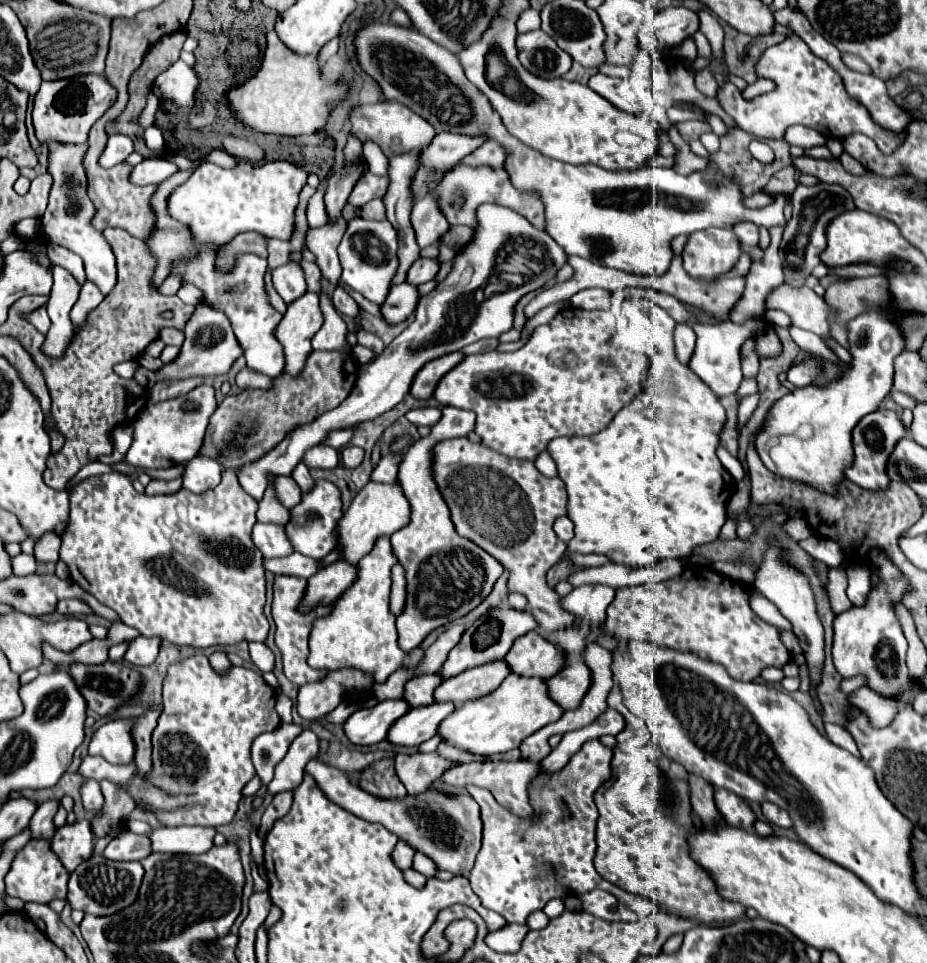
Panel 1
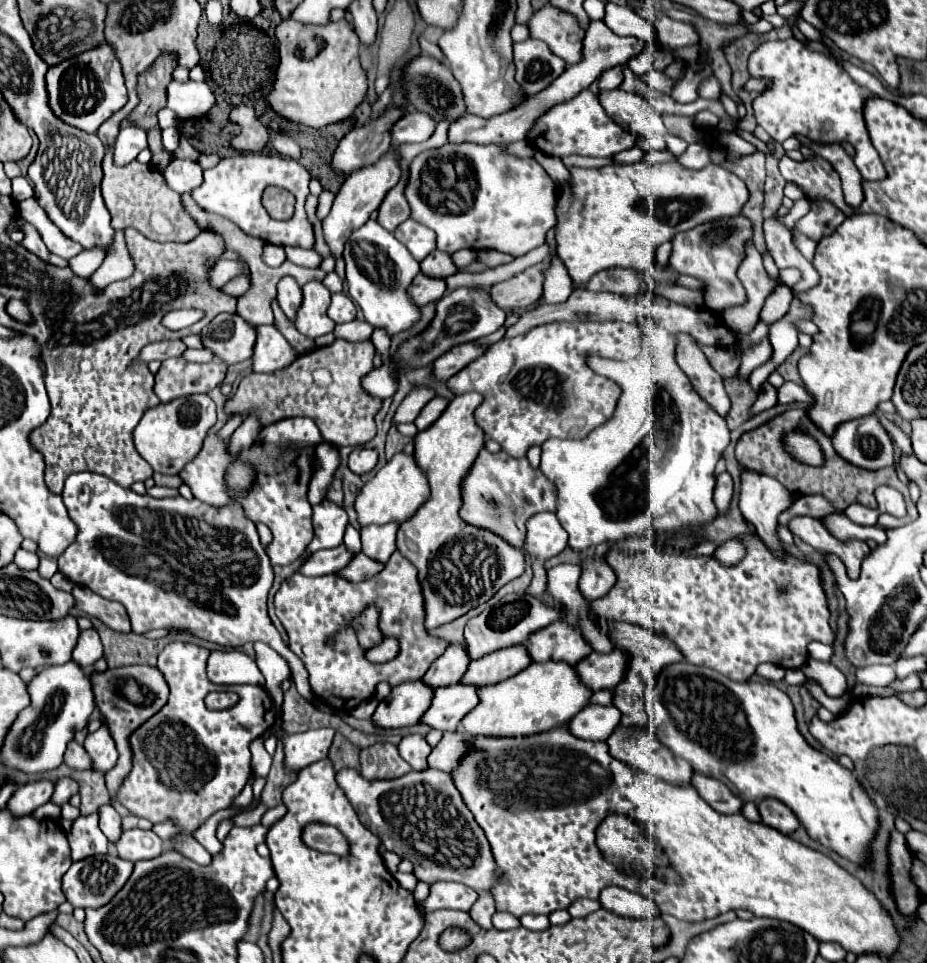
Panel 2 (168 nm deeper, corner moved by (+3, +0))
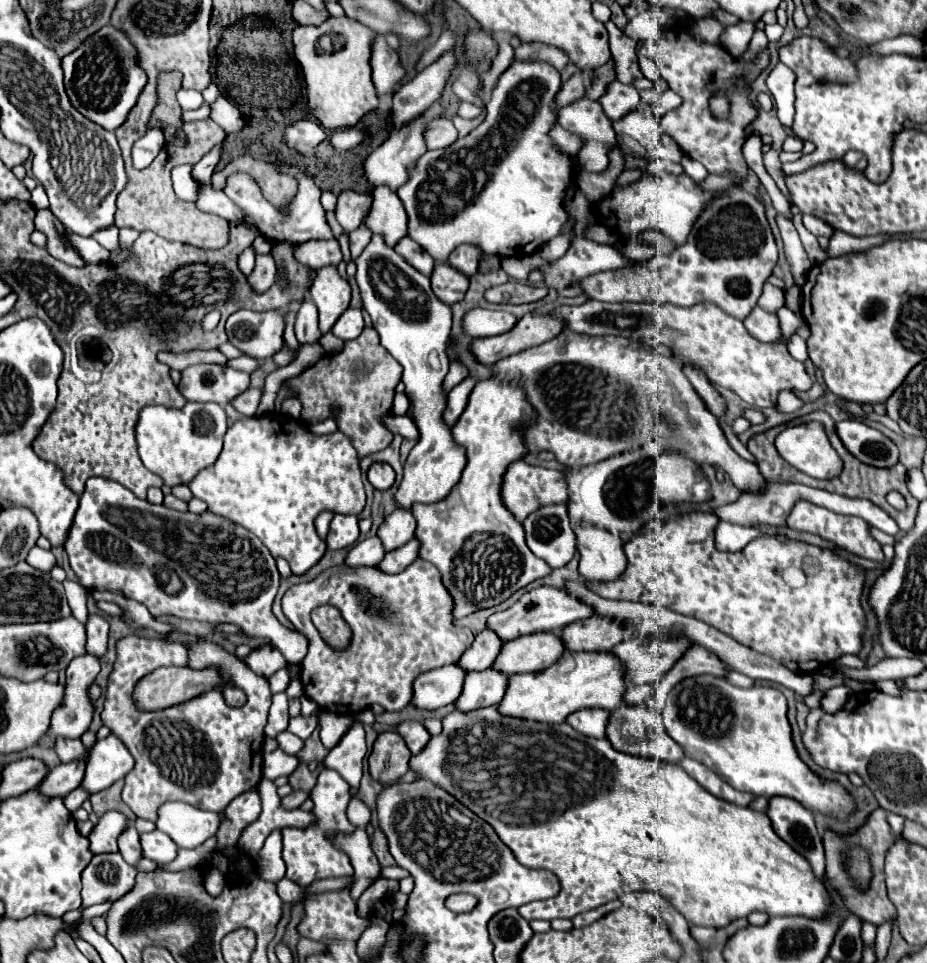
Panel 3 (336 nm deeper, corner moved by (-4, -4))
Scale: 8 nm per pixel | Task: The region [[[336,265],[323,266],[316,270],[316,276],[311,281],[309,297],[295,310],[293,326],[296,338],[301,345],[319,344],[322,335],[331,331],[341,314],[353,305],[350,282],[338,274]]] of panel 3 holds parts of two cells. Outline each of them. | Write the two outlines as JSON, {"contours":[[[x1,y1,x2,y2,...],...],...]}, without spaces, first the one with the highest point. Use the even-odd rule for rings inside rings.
{"contours":[[[336,267,318,268,309,290,308,298,312,299,319,312,319,327,323,335,331,331,341,314,353,305,350,282,338,274]],[[307,298,299,308,296,308,293,329,301,345,320,343,323,334,319,327,319,312,312,299]]]}

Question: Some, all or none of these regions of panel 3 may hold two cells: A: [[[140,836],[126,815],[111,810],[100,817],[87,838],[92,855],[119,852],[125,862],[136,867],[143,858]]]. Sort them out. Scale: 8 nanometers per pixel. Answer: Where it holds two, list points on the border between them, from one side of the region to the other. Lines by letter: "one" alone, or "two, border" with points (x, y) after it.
A: two, border (130, 824), (117, 838), (119, 851)

